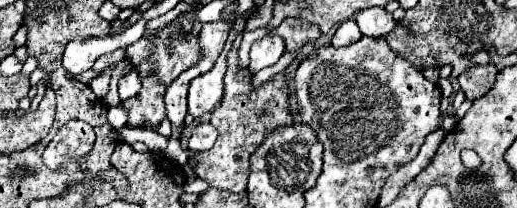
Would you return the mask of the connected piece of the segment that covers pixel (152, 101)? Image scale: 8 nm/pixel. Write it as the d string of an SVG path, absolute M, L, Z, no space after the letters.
M155 73L143 79L143 87L137 97L123 101L123 107L129 111L129 125L159 125L165 119L165 85Z

